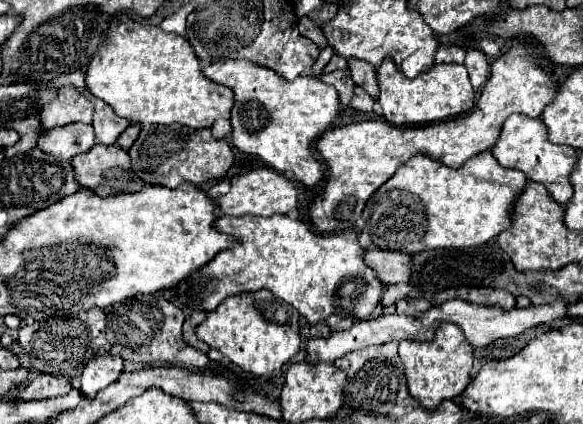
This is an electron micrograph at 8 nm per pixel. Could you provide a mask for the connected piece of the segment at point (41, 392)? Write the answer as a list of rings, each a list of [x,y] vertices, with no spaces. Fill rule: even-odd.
[[[39,374],[23,390],[19,390],[17,398],[43,400],[43,398],[63,396],[69,390],[71,390],[71,384],[69,384],[67,378],[59,378],[59,376],[51,376],[51,374]]]

